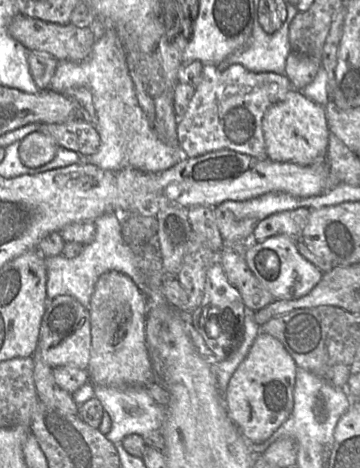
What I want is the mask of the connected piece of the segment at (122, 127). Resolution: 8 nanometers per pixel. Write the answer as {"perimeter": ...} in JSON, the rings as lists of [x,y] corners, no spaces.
{"perimeter":[[[104,27],[103,34],[95,41],[92,52],[86,60],[58,61],[49,89],[68,97],[72,90],[80,87],[91,92],[96,113],[94,126],[100,136],[98,150],[88,157],[83,157],[84,162],[109,171],[138,169],[144,172],[160,172],[185,157],[179,146],[169,146],[157,136],[139,106],[126,62],[126,53],[113,27]]]}

